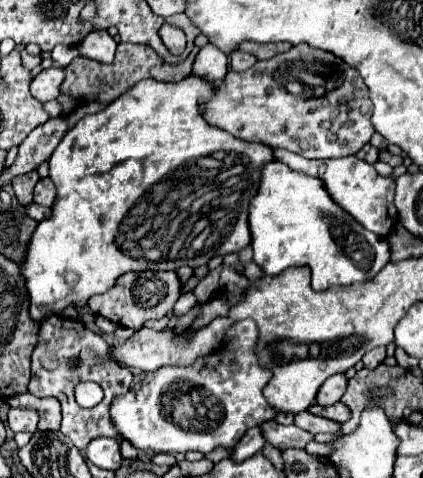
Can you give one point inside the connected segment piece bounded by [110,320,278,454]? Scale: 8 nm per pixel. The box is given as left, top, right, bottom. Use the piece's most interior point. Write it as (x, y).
(203, 406)

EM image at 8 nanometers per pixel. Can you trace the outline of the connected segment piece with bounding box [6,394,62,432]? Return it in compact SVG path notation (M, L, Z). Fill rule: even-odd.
M16 394L12 398L6 400L10 406L18 408L18 406L28 406L28 408L34 408L40 412L40 430L52 430L56 432L60 428L60 420L62 420L62 414L60 414L60 402L56 398L36 398L32 394Z

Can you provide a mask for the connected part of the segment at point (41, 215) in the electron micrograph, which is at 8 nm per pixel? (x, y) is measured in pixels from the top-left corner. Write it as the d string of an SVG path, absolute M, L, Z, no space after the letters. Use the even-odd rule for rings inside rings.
M38 204L26 206L26 214L28 214L30 218L34 218L36 222L38 222L38 220L44 220L44 218L48 218L48 216L52 216L50 208L44 208L44 206L38 206Z

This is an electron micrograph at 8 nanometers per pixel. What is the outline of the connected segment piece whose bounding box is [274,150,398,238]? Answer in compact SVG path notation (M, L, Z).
M274 150L274 158L288 164L292 170L300 170L324 180L332 200L340 204L348 214L352 214L366 230L374 232L376 236L386 238L392 226L398 222L398 212L394 206L394 178L380 176L372 164L356 156L344 156L334 160L306 160L288 150Z

